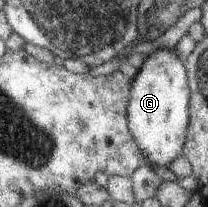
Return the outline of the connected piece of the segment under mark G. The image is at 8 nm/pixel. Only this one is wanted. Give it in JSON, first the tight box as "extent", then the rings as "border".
{"extent":[127,48,189,167],"border":[[[173,48],[148,54],[134,75],[127,103],[127,126],[148,165],[167,167],[180,155],[189,120],[189,89],[183,62]]]}

